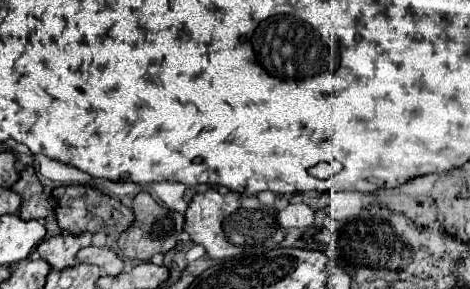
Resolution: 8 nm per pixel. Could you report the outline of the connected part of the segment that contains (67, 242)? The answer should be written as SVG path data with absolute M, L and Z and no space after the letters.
M89 232L81 234L81 236L59 234L59 236L51 236L51 238L45 238L43 242L39 242L37 252L55 270L63 270L63 268L77 264L75 254L85 246L91 246L91 234Z

